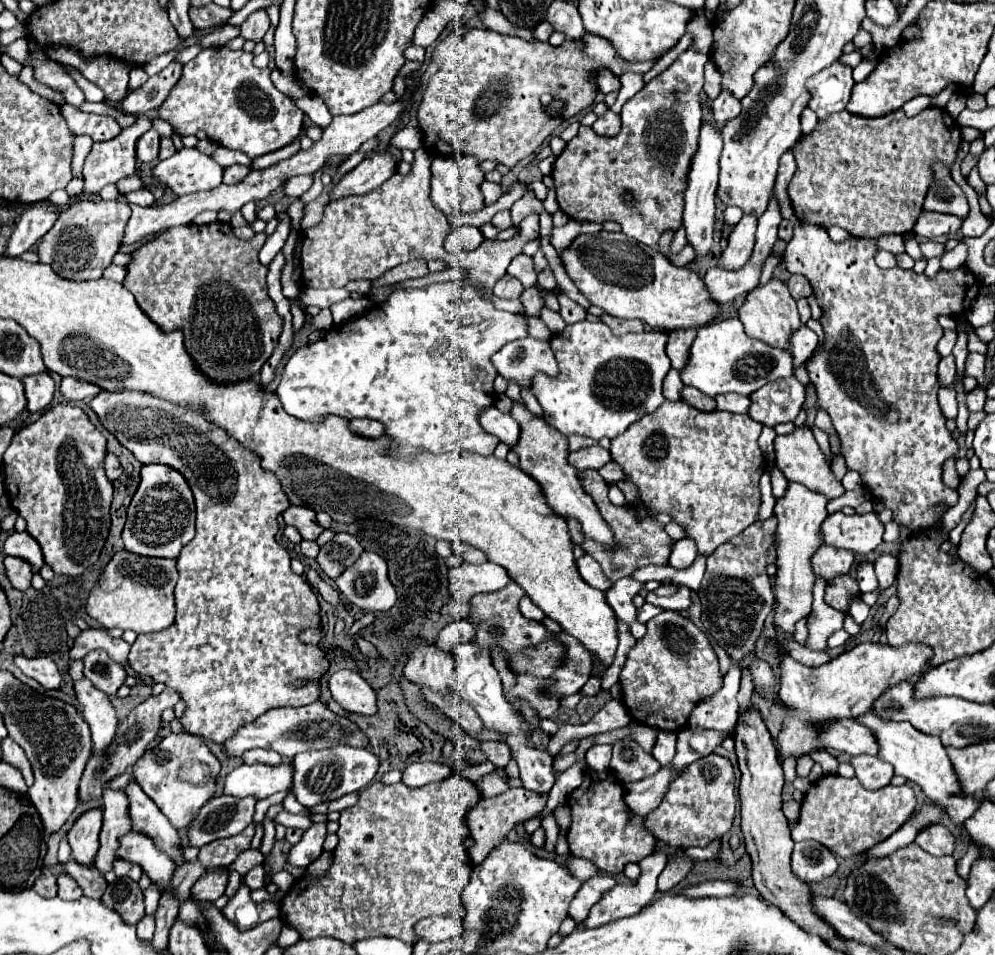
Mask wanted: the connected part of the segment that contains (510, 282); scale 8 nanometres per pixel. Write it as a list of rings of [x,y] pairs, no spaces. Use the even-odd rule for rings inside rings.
[[[503,275],[493,287],[493,295],[501,297],[501,299],[517,299],[521,295],[521,289],[525,289],[525,287],[521,285],[519,279],[513,279],[511,275]]]

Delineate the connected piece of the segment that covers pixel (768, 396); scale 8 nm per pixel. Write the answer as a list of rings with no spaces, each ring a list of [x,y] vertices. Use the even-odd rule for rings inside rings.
[[[795,377],[770,381],[751,395],[749,417],[767,427],[775,427],[795,421],[803,401],[805,387]]]

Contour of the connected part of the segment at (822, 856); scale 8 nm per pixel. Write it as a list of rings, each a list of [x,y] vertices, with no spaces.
[[[801,841],[801,843],[795,843],[793,855],[791,855],[791,869],[793,873],[799,875],[801,881],[807,881],[807,883],[823,881],[825,877],[831,877],[837,871],[837,859],[821,843]]]

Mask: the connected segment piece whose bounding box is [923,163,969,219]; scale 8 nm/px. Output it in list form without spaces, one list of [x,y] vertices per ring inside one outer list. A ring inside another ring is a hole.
[[[933,163],[933,171],[935,171],[935,183],[933,187],[929,187],[925,195],[923,209],[935,213],[949,213],[965,219],[969,213],[967,197],[961,191],[961,187],[951,179],[949,167],[945,167],[945,163]]]

